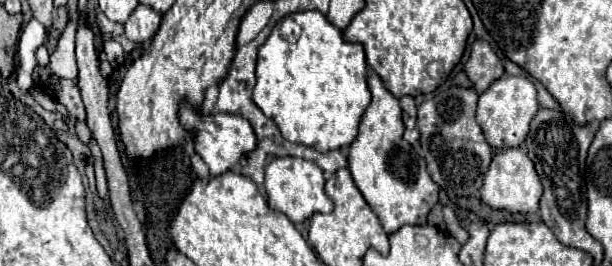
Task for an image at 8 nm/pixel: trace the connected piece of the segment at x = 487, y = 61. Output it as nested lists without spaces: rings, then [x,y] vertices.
[[[477,40],[471,46],[471,56],[465,64],[465,74],[473,82],[475,92],[481,94],[491,86],[491,82],[499,80],[499,76],[503,76],[505,70],[497,54],[491,50],[491,46],[483,40]]]

